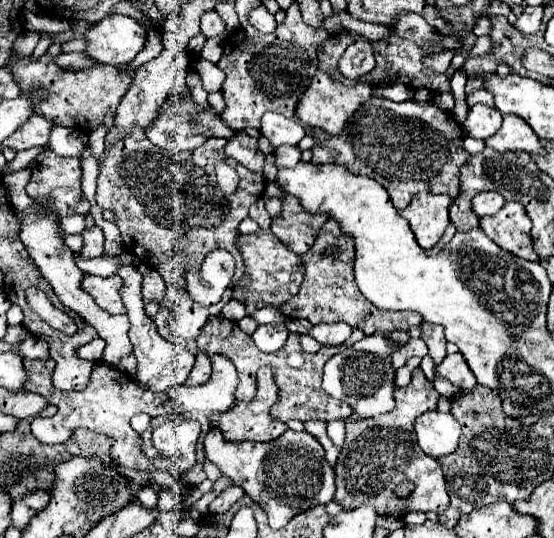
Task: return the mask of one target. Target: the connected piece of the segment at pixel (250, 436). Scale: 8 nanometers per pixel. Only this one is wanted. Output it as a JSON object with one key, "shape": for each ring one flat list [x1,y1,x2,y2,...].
{"shape":[[261,366,261,370,257,372,257,396,253,402,245,404,245,402,237,402,233,410,229,410,227,414,219,416,219,418,211,418,213,424,217,424,223,432,223,436,227,440,233,442,243,442,243,440,253,440,253,442,271,442,275,438,279,438,283,432,289,430,289,426,281,420,275,420,271,416,271,408,279,402,279,386,275,384,273,378,273,370,271,366]]}

